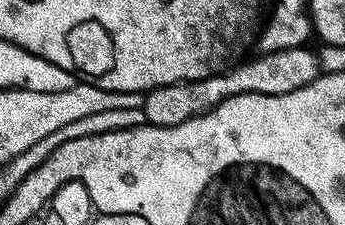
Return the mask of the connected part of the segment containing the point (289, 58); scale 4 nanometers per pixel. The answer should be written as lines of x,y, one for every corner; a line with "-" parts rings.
304,46
285,52
268,52
260,55
258,57
260,60
251,60
248,64
233,69
232,72
224,71
222,74
210,76
207,80
193,80
185,84
155,88
146,93
141,110
150,127
172,128
181,126
198,116
204,116
229,98
237,98
245,94
262,96
293,94
293,90
309,86
321,75
319,60
310,52
311,50
310,47

